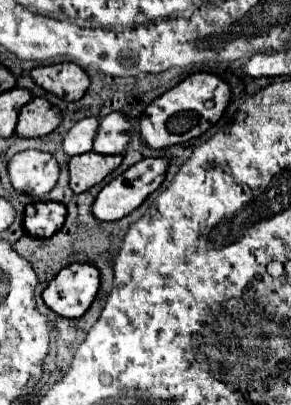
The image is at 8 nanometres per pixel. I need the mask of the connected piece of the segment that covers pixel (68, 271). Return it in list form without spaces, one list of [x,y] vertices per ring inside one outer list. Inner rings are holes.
[[[74,263],[64,267],[42,293],[44,303],[62,317],[78,319],[86,313],[100,287],[100,273],[94,265]]]

